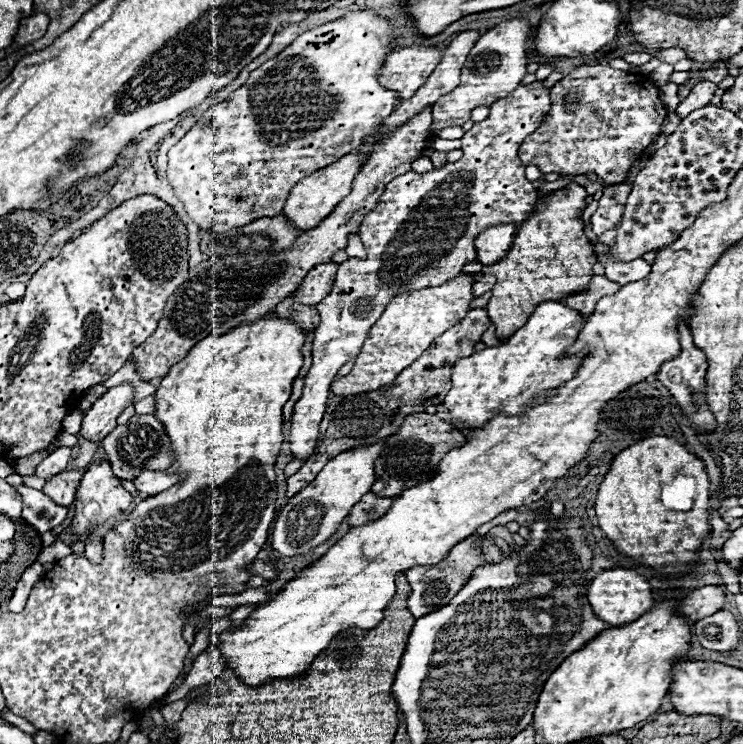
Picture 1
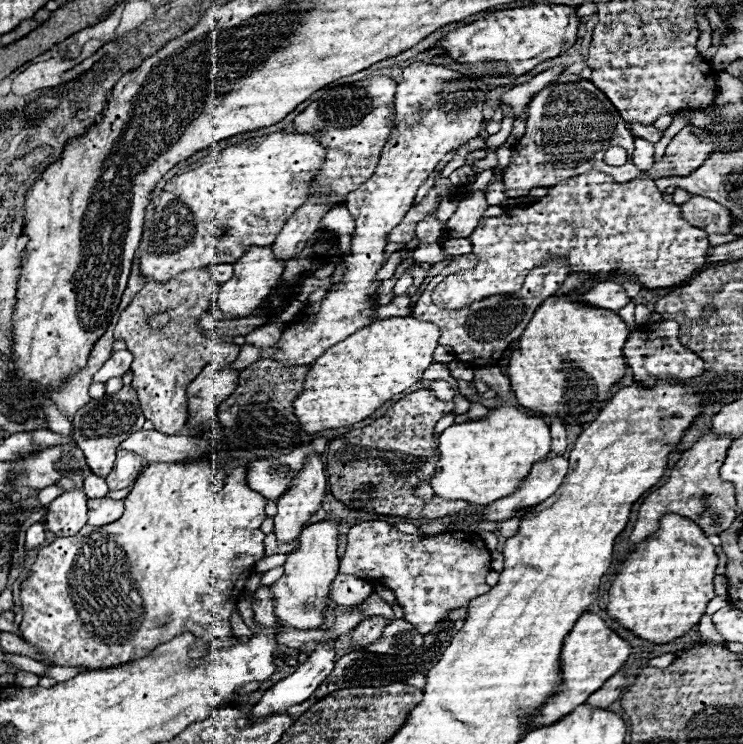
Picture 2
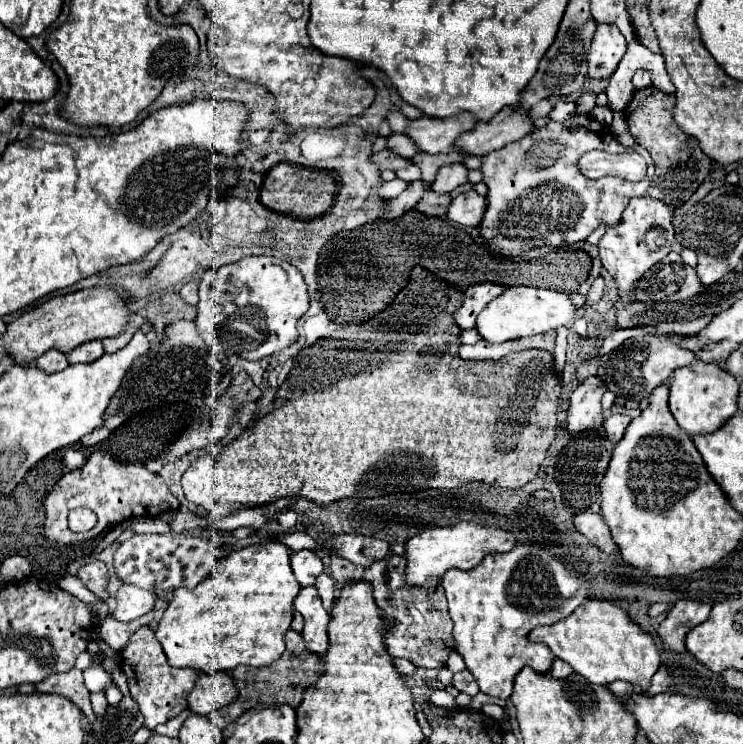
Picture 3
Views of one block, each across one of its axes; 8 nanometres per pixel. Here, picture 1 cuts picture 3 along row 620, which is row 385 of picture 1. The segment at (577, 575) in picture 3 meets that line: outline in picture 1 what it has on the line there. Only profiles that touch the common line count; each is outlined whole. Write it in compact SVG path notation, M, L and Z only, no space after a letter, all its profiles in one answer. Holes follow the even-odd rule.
M542 302L528 322L506 342L458 360L452 366L452 390L442 402L452 420L466 422L470 430L476 430L486 426L486 422L500 412L512 416L538 406L538 402L546 402L554 394L554 388L574 378L578 364L582 362L582 354L576 354L574 358L560 356L576 342L584 322L586 320L576 310L562 302Z

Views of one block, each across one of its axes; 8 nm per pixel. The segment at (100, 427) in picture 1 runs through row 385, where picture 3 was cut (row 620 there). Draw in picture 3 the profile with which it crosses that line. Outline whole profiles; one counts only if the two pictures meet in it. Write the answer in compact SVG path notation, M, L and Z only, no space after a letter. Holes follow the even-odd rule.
M122 584L118 594L116 594L116 608L114 608L114 616L122 622L130 622L150 610L154 610L156 604L156 594L152 590L144 590L132 584Z

